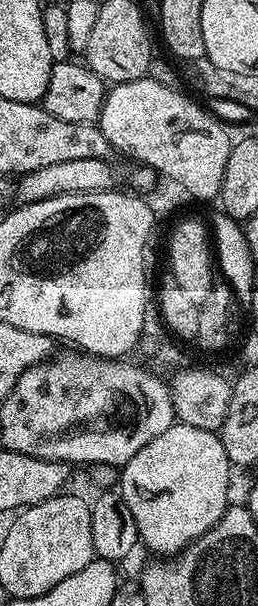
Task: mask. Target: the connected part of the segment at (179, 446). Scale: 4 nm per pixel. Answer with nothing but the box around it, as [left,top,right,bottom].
[120,423,232,555]

